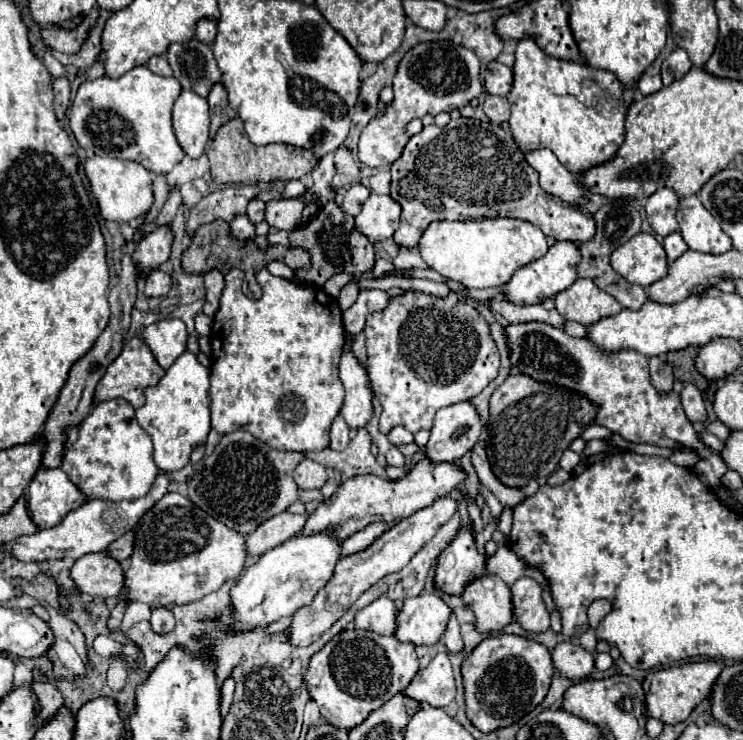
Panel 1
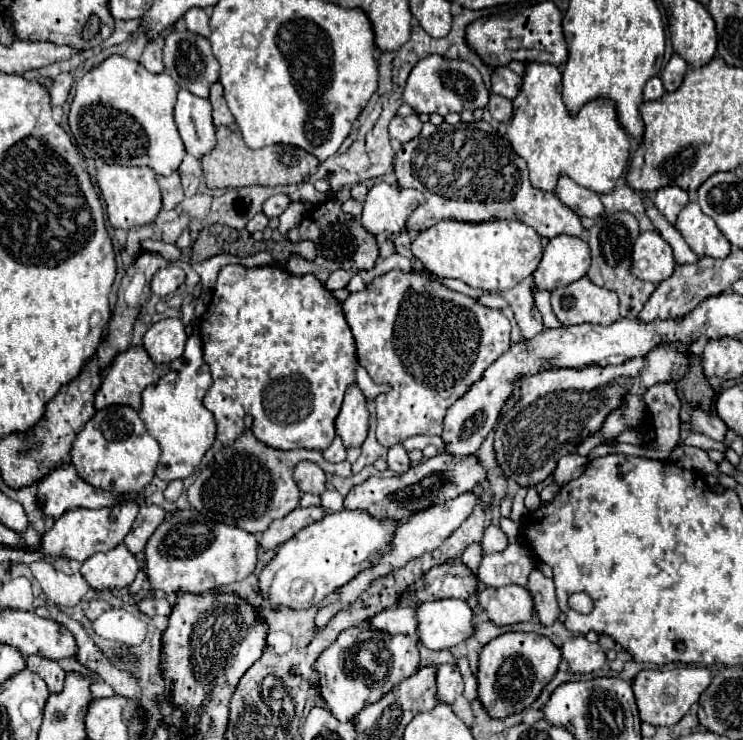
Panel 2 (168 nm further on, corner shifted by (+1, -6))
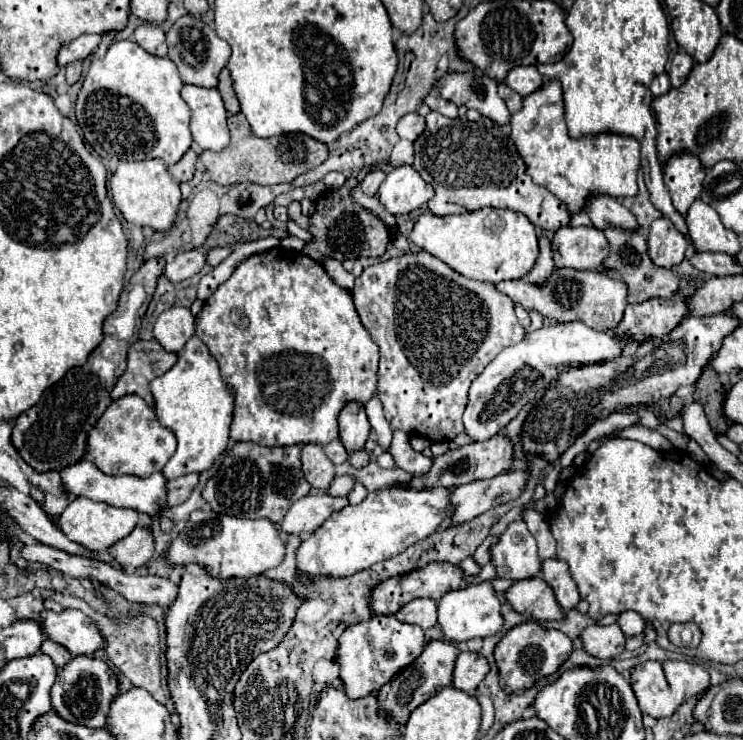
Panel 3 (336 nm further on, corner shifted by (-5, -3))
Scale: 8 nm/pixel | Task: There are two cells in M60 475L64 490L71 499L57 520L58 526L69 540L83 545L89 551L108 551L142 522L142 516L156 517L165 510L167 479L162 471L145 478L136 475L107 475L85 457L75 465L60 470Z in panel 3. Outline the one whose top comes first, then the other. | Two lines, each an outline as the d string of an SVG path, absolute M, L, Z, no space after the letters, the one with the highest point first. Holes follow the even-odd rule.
M87 457L82 461L60 470L64 490L68 497L87 497L93 501L100 501L113 505L113 507L135 509L143 517L156 517L164 512L167 502L167 479L162 471L150 475L150 477L136 477L136 475L107 475L95 467L95 464Z
M71 497L69 505L58 518L58 526L71 541L83 545L89 551L108 551L113 544L127 537L137 524L142 522L142 516L135 509L113 507L87 497Z

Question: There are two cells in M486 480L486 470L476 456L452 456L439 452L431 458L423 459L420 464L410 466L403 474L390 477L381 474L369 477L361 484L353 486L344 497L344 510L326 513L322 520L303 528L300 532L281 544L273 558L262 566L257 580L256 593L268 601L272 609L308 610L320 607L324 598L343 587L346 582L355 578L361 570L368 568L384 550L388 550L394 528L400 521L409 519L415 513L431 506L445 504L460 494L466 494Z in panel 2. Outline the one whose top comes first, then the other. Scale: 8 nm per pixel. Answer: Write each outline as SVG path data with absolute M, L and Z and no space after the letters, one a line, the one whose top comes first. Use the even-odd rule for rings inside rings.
M439 452L416 466L410 466L403 474L391 474L390 477L378 474L353 486L344 497L343 507L345 510L365 510L379 521L400 523L421 510L445 504L460 494L466 494L484 480L486 470L476 456L452 456Z
M341 510L341 512L326 513L322 520L303 528L300 532L281 544L273 558L262 566L257 580L256 593L268 601L272 609L308 610L320 607L324 598L343 587L346 582L355 578L361 570L368 568L384 550L388 550L394 528L397 522L393 520L379 521L371 517L365 510Z

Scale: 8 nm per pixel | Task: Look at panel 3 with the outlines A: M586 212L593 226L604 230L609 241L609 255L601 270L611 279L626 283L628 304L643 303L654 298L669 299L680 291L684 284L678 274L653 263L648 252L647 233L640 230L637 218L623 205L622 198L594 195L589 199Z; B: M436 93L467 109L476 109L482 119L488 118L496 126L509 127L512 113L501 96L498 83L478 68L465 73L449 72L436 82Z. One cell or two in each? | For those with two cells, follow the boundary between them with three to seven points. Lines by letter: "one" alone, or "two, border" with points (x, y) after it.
A: two, border (603, 229), (610, 225), (631, 231), (639, 230)
B: one

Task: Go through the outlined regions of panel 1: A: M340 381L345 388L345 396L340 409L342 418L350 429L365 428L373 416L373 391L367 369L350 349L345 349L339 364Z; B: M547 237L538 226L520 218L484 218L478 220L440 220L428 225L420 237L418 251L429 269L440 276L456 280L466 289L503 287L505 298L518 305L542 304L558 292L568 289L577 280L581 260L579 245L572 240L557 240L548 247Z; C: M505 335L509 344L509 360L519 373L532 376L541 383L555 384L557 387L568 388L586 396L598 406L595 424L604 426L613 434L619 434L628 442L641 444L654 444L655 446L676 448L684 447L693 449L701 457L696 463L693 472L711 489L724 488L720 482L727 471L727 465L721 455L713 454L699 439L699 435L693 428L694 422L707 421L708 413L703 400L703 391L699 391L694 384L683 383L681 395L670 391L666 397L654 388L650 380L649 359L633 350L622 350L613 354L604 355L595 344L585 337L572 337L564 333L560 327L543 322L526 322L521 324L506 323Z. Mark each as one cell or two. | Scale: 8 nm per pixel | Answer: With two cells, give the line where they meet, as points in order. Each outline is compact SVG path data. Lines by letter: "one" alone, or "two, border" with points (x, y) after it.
A: one
B: two, border (549, 247), (540, 257), (522, 265), (502, 286)
C: two, border (681, 395), (680, 402), (683, 411), (692, 422)

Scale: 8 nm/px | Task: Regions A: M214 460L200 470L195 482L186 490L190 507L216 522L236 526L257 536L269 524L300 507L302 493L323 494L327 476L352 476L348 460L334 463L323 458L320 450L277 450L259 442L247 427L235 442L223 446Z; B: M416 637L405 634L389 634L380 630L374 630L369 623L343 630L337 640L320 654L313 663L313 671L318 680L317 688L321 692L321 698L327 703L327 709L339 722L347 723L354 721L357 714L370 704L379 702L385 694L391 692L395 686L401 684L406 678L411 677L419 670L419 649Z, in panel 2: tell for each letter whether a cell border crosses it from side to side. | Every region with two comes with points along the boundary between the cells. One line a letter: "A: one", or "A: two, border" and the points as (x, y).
A: two, border (326, 476), (313, 461), (302, 460), (293, 469), (294, 482), (301, 493)
B: one

